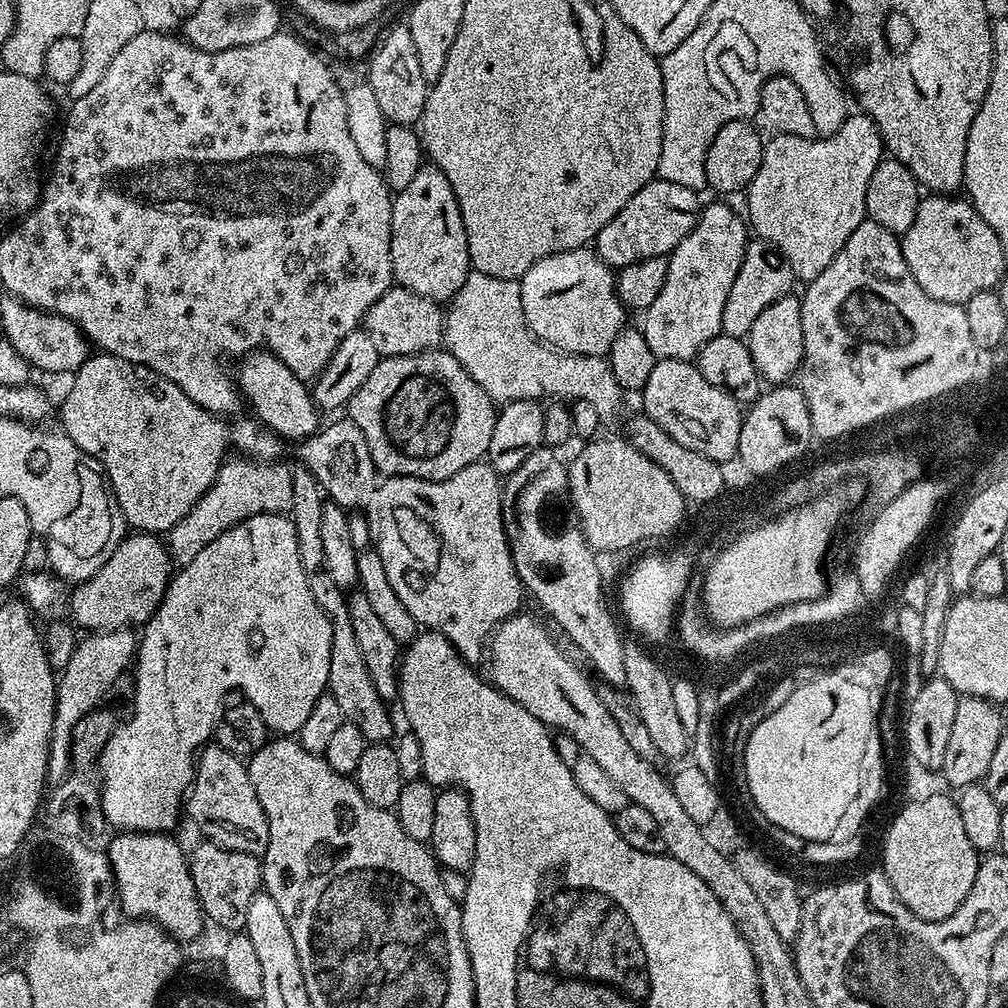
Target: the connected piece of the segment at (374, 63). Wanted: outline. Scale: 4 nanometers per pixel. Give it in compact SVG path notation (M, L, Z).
M408 27L391 28L383 33L380 43L376 45L376 51L367 61L366 79L374 90L374 98L378 98L378 107L382 109L382 114L389 125L412 126L424 113L430 85L426 78L422 78L418 54L414 54L414 38L410 38Z

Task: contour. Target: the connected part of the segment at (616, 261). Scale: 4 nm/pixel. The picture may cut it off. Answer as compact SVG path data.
M659 178L651 180L596 236L594 251L605 264L619 270L634 262L642 262L655 256L667 257L690 234L700 215L701 197L686 186L678 186L678 182L666 182Z

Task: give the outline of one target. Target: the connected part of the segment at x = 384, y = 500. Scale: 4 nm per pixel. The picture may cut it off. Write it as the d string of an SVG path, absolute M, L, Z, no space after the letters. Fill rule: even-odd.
M341 418L341 420L334 421L333 424L327 424L325 423L313 436L308 436L295 445L296 452L300 455L299 463L311 470L314 478L323 488L325 497L331 503L338 505L339 508L359 510L364 514L366 522L369 523L371 547L378 554L378 558L382 558L382 567L386 570L386 578L390 582L390 586L394 586L394 594L398 594L402 606L406 606L406 610L410 610L410 614L414 614L417 625L424 630L441 632L458 650L458 654L463 660L473 666L479 665L478 662L483 656L485 659L486 645L491 641L492 633L499 628L503 620L517 615L521 611L520 603L526 600L524 586L520 583L516 567L512 561L512 551L508 548L508 535L504 533L504 519L500 509L501 477L494 471L491 464L477 462L458 470L458 474L454 474L449 480L419 480L413 476L390 476L381 479L379 481L381 484L376 484L378 473L376 467L372 465L370 450L366 446L366 438L362 438L362 430L358 430L358 426L354 426L354 422L347 418Z

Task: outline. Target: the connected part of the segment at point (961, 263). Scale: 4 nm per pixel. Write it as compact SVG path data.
M928 194L918 206L918 214L914 214L914 222L910 222L910 230L899 237L902 258L906 258L906 266L910 266L910 274L930 294L930 298L938 298L938 302L964 305L974 294L991 292L1005 279L1004 264L1006 257L1002 254L1002 242L998 242L998 234L990 230L990 226L978 214L978 210L967 199L961 200L952 194Z

